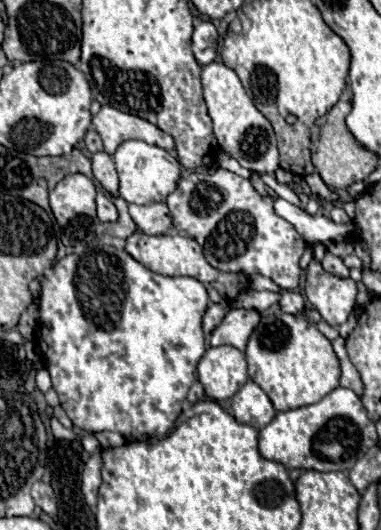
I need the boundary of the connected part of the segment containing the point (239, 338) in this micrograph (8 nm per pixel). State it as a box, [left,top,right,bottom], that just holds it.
[210,309,260,351]

